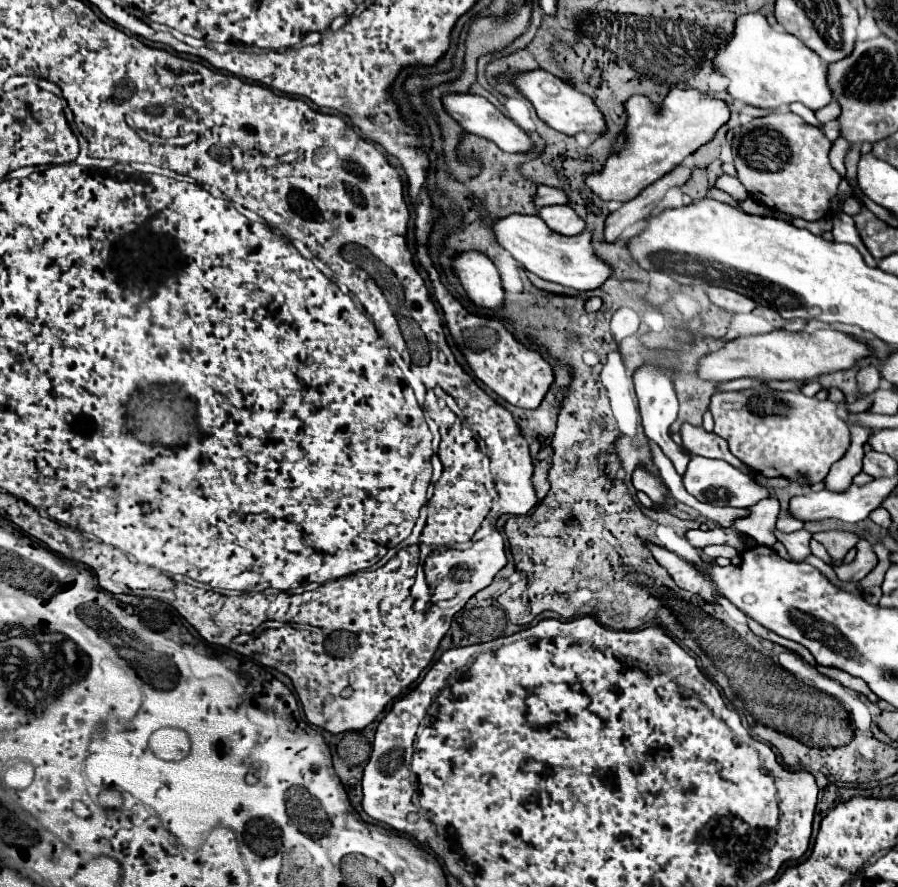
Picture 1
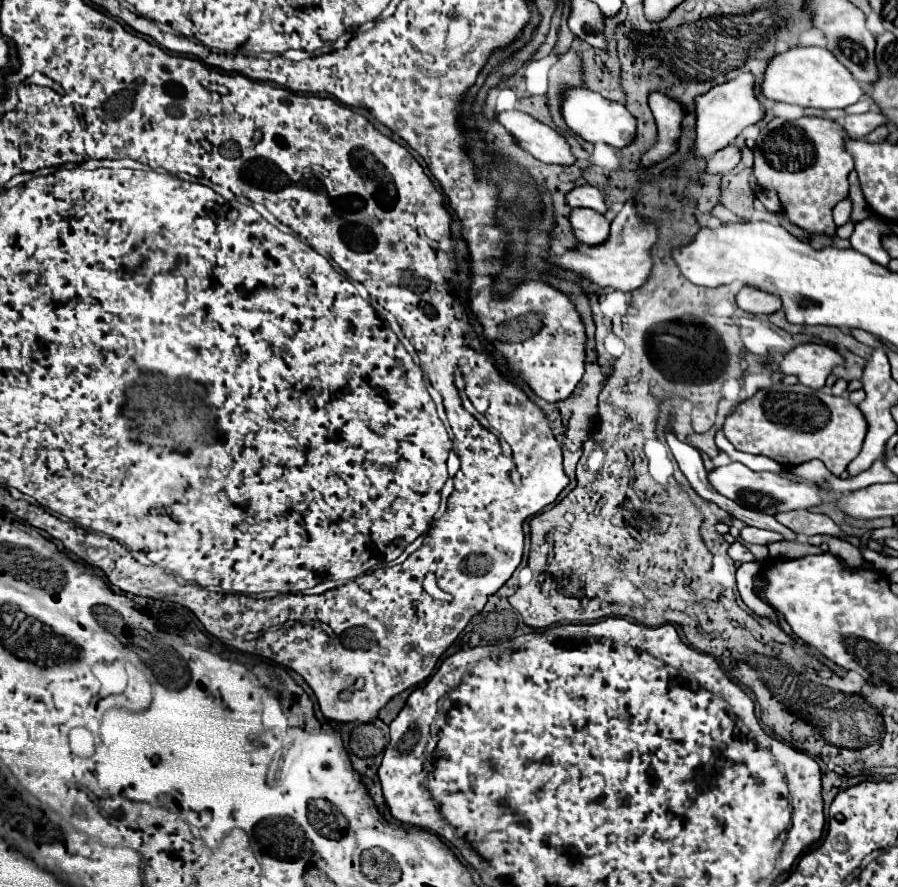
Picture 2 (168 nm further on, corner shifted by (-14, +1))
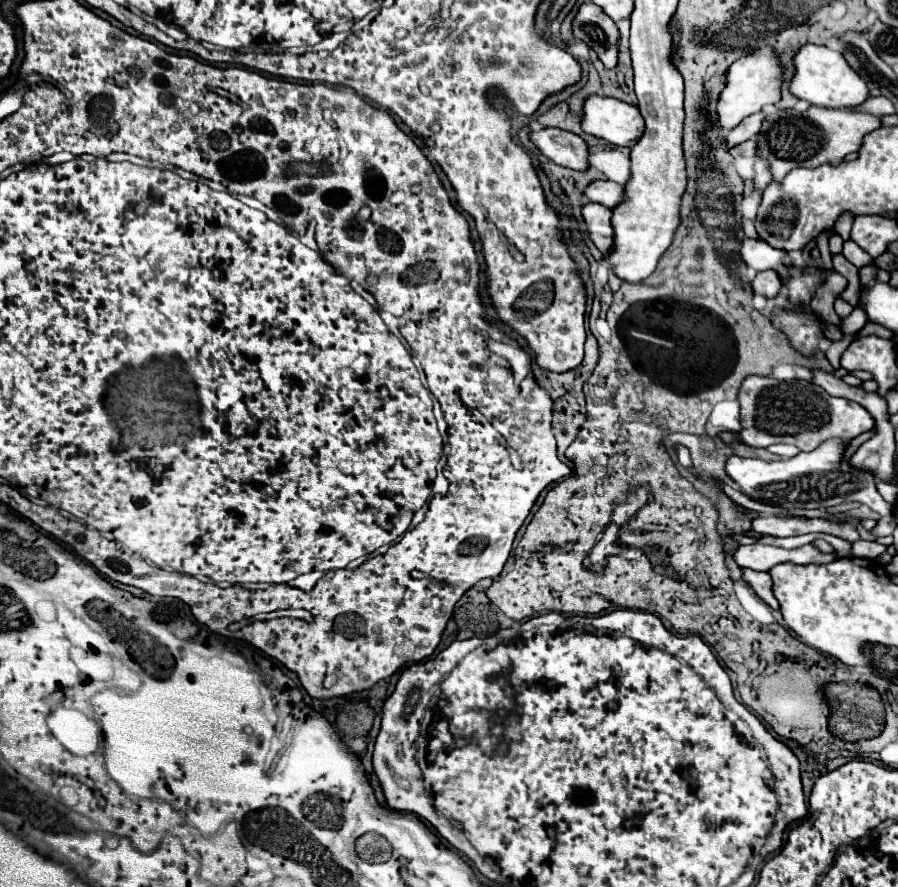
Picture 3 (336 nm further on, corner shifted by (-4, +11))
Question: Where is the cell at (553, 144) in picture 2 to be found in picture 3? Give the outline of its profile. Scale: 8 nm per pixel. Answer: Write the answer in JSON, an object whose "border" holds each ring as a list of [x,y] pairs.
{"border":[[[546,128],[540,132],[532,132],[532,142],[540,148],[544,156],[548,156],[558,166],[584,172],[588,170],[588,144],[572,132]]]}

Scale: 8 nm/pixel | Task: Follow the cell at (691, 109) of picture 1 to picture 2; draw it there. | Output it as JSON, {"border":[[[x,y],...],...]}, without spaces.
{"border":[[[740,74],[738,78],[718,84],[704,96],[696,96],[696,138],[690,152],[696,158],[708,158],[716,150],[726,148],[746,126],[756,124],[764,116],[762,104],[754,96],[754,76]]]}

